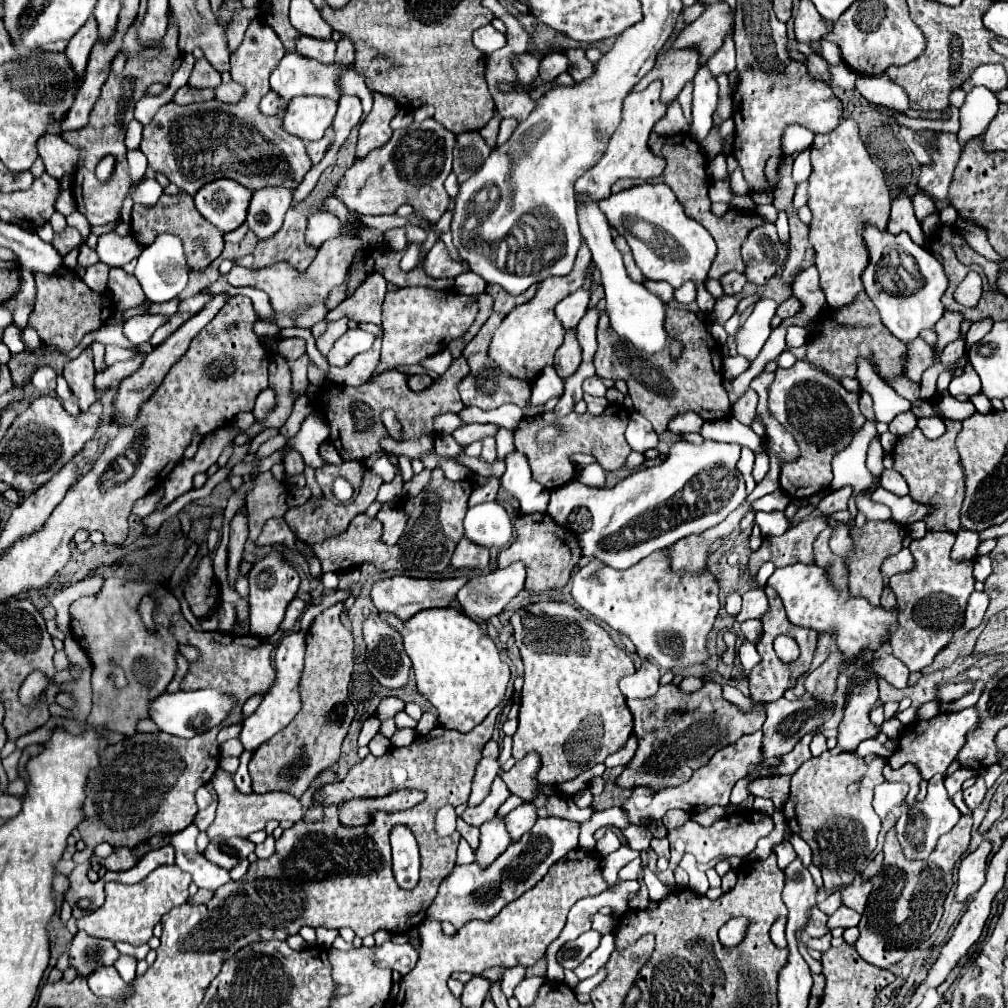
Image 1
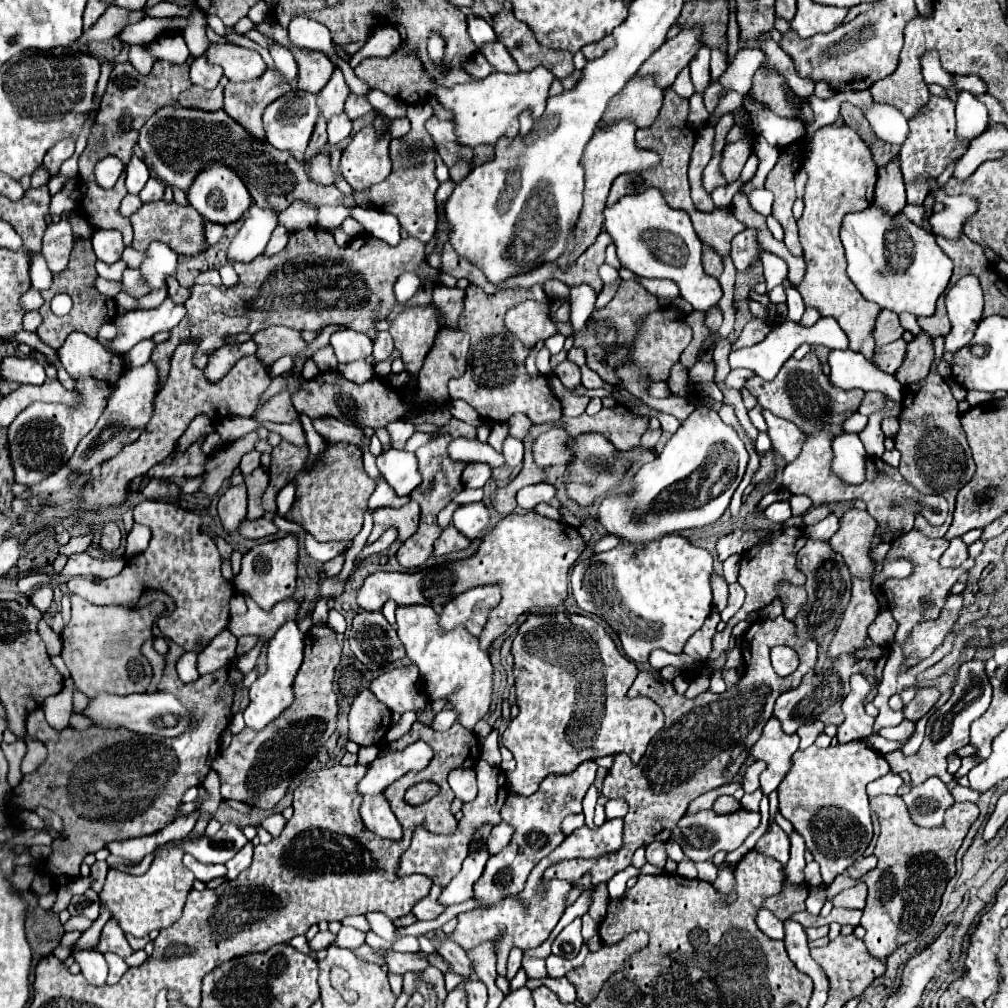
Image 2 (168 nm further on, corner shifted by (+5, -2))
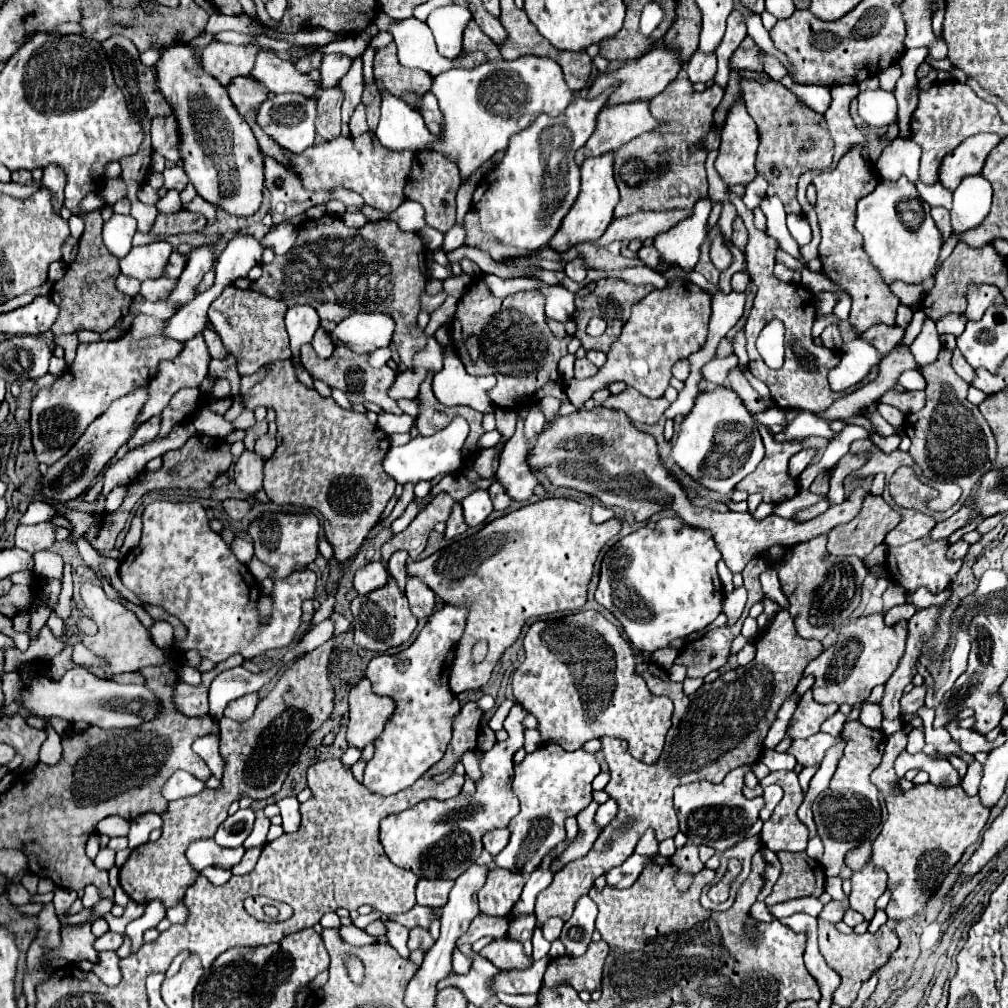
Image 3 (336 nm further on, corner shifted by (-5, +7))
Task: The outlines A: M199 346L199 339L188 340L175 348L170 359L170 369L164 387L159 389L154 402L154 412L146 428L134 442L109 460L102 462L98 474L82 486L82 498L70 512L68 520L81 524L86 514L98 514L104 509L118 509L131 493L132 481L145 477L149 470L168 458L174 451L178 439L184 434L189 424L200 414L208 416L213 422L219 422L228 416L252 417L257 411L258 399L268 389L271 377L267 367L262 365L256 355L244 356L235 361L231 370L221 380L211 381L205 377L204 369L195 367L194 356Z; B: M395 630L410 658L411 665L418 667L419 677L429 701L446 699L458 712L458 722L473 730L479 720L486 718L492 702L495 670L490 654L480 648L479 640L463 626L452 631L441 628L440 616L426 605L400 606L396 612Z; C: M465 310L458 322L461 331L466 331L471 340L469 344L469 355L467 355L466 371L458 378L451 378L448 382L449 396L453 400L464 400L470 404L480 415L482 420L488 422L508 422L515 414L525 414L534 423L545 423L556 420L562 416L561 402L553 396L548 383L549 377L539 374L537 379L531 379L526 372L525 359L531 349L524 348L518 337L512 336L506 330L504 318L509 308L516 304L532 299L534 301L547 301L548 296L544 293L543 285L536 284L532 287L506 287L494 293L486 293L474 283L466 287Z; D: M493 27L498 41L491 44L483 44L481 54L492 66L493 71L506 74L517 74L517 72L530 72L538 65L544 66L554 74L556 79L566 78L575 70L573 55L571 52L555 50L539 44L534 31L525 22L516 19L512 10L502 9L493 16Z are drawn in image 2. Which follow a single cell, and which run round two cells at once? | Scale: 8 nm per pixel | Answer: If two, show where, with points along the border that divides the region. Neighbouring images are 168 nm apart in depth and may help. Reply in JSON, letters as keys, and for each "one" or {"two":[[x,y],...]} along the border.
{"A":"one","B":"one","C":"one","D":{"two":[[498,41],[506,48],[514,63],[521,70]]}}

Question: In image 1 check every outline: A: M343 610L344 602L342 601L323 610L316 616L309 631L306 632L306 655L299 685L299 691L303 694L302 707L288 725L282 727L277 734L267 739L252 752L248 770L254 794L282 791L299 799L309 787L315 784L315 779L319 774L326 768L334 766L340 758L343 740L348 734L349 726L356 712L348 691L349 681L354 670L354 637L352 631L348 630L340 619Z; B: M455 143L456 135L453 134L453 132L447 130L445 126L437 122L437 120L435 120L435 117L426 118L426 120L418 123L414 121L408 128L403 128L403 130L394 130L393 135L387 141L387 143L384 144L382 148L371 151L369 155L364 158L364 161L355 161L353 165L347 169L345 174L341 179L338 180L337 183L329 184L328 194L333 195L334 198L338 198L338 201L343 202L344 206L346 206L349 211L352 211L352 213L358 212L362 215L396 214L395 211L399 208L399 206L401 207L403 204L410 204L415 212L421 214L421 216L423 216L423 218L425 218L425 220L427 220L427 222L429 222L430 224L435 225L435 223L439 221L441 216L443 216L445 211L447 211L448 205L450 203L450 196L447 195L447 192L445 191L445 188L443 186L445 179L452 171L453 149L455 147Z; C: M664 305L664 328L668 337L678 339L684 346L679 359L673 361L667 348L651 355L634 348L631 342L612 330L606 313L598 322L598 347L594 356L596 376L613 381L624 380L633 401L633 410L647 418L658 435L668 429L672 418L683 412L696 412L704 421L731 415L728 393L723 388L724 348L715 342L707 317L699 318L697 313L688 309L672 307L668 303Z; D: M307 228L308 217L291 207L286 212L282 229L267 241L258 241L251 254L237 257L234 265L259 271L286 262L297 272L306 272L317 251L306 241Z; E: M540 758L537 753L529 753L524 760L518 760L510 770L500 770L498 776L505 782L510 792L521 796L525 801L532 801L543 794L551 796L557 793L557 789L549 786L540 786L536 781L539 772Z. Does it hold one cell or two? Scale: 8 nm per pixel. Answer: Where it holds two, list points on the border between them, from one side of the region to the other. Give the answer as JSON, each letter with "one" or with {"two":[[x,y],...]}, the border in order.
{"A":"one","B":"one","C":"one","D":"one","E":"one"}

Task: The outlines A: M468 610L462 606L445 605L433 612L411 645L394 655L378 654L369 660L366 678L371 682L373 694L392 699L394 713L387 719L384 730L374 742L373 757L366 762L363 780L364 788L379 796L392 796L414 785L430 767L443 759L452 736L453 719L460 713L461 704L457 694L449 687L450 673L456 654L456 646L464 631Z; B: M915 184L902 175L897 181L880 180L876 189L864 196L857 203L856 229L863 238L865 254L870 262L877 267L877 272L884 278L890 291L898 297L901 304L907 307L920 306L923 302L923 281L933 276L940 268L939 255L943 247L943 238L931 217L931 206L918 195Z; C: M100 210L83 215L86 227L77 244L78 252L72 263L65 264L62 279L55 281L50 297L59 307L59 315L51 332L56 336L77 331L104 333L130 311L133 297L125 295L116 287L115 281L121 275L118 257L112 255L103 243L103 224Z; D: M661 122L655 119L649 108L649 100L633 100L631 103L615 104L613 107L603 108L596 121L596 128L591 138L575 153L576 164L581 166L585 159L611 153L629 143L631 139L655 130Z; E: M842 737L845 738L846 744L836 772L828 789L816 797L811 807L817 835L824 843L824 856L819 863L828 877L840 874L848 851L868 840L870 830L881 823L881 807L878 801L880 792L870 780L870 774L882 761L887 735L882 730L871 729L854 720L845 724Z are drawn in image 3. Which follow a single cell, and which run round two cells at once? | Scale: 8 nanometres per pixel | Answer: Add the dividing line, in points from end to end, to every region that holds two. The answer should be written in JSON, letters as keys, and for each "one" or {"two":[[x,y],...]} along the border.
{"A":"one","B":{"two":[[888,284],[895,280],[920,284]]},"C":"one","D":"one","E":"one"}

